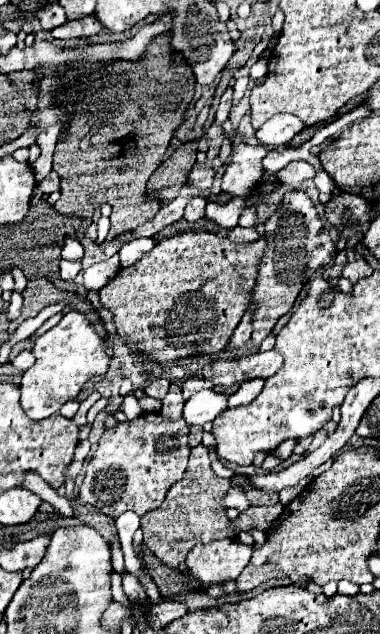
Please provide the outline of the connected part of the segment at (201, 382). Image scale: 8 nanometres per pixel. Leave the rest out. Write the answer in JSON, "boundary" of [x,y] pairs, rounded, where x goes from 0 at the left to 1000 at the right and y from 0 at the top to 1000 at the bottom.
{"boundary":[[[489,595],[484,610],[479,610],[484,632],[495,632],[505,620],[516,620],[516,617],[526,617],[526,614],[537,614],[537,610],[563,610],[563,604],[558,604],[558,601],[542,601],[542,598],[532,598],[532,595]]]}

